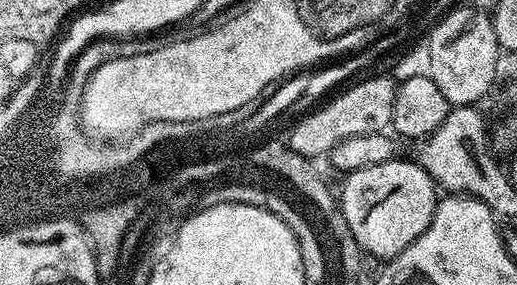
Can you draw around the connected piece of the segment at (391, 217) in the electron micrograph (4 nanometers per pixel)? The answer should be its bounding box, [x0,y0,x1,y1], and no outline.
[339,157,439,261]

